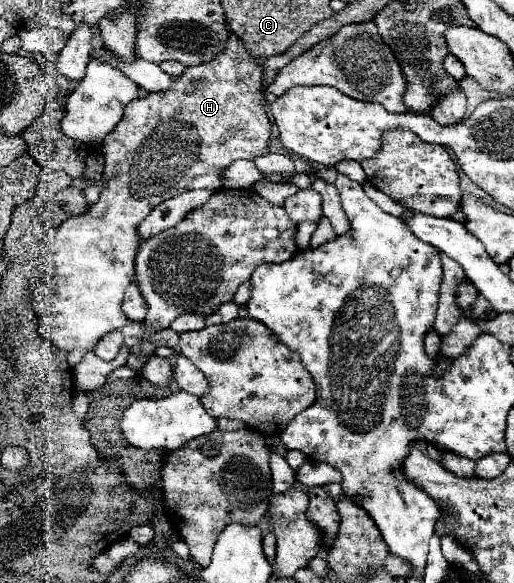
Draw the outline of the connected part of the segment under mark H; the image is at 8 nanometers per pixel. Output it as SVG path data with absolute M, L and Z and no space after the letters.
M230 35L226 47L222 53L218 53L214 57L214 61L210 63L202 63L202 65L194 65L194 67L186 67L186 71L170 85L170 89L166 91L156 91L156 93L148 93L146 97L138 97L134 101L130 101L126 105L126 111L124 111L124 117L122 121L118 123L118 127L114 129L114 133L110 133L104 141L102 141L102 153L104 153L104 173L106 173L106 187L104 191L100 193L100 199L88 209L88 213L84 213L82 217L70 217L66 223L62 223L58 229L54 229L54 233L50 233L50 237L42 239L42 245L44 245L44 259L48 261L48 265L52 265L52 269L34 269L32 277L28 277L28 287L34 287L30 297L28 297L28 303L30 303L30 309L34 311L36 315L36 331L42 339L48 339L52 341L58 349L64 349L64 351L72 351L76 347L80 349L86 349L86 351L92 351L96 341L110 333L110 331L116 331L116 329L122 329L126 323L128 323L128 317L126 313L122 311L120 303L122 303L122 297L124 297L124 291L126 287L134 281L134 259L136 259L136 253L138 253L138 247L140 247L140 237L138 237L138 225L140 221L154 209L158 207L162 201L178 195L178 193L184 193L184 191L192 191L192 189L220 189L222 187L222 171L226 165L230 165L232 161L236 159L256 159L258 155L264 155L268 153L268 135L270 135L270 119L264 111L264 95L262 95L262 59L256 59L252 57L244 43L236 37L236 35Z

